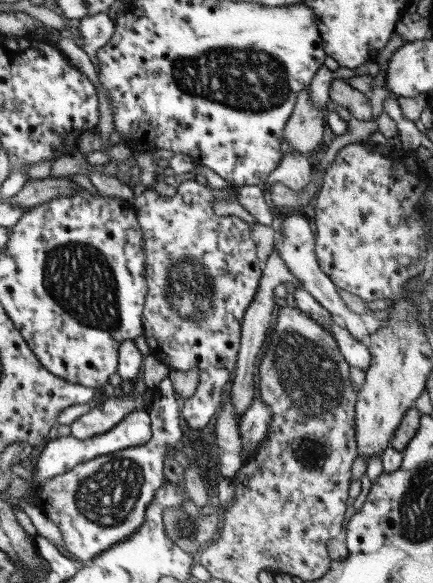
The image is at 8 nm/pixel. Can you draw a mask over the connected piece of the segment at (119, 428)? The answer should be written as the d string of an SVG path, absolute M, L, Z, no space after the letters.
M142 408L139 411L129 412L122 420L119 420L109 431L84 438L82 440L74 438L68 434L66 436L50 436L40 452L38 459L33 466L33 475L28 480L31 487L32 499L29 500L30 505L35 504L33 491L40 484L46 482L49 478L57 474L65 473L67 470L74 468L81 462L86 462L91 458L110 454L117 450L129 449L130 447L142 446L151 437L151 428L149 427L149 414Z

